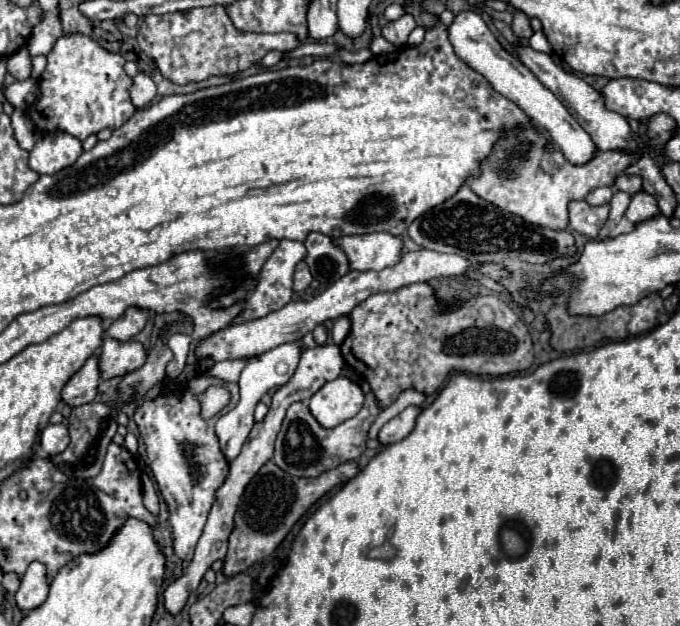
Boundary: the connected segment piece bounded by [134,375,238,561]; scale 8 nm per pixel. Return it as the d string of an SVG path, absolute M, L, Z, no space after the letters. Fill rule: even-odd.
M198 375L194 377L184 393L176 393L174 397L156 397L146 401L134 413L134 421L140 429L140 435L146 445L146 461L156 477L158 489L168 503L170 509L170 523L174 531L174 553L182 561L190 561L194 555L194 547L202 535L204 523L216 501L216 491L220 489L222 481L226 479L228 465L222 457L220 443L214 431L216 421L228 413L238 403L238 385L226 383L222 379ZM210 385L226 387L230 391L230 403L212 419L200 417L200 403L196 399L198 393L204 393Z

